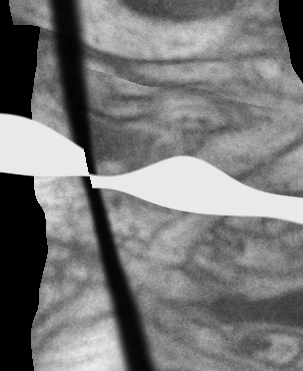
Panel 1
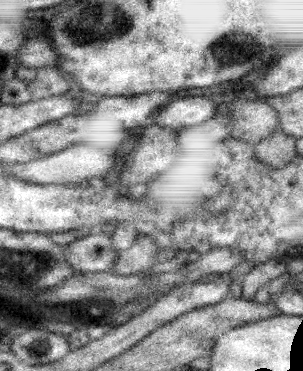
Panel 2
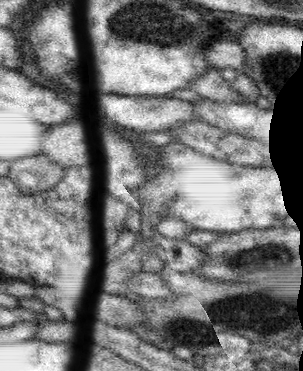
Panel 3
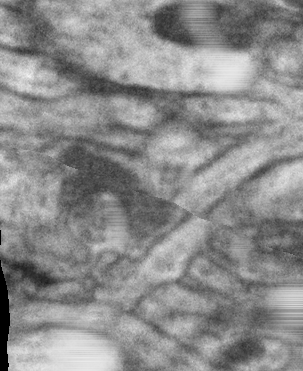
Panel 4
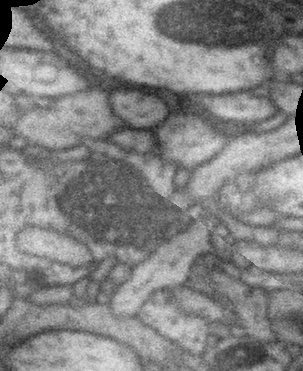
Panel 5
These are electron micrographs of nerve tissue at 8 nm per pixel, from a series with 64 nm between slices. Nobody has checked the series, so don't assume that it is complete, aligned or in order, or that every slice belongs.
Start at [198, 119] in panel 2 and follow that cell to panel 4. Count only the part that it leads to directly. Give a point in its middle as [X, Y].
[129, 111]

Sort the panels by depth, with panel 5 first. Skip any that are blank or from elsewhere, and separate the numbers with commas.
5, 4, 1, 3, 2

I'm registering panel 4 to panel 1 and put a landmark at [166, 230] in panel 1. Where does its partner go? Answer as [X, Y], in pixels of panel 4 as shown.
[161, 245]

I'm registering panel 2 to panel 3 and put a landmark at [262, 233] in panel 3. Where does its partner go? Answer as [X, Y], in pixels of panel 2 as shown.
[0, 233]

